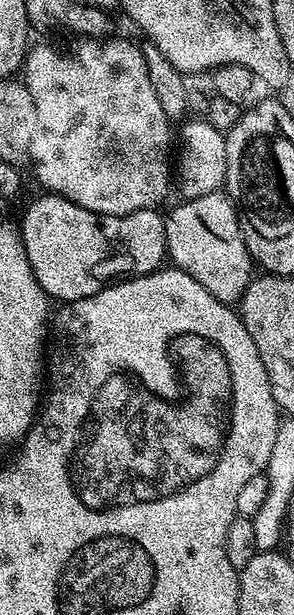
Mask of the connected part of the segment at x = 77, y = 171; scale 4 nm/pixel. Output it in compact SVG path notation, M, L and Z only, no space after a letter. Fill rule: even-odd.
M104 38L100 41L88 39L87 44L80 52L72 56L58 56L47 44L39 44L30 49L25 61L25 83L29 93L33 96L36 107L36 133L29 153L29 163L35 167L35 176L39 179L40 189L48 193L64 196L69 202L81 206L90 212L96 212L98 216L124 216L133 214L137 210L146 208L158 209L159 203L167 196L167 187L173 184L173 132L171 136L172 121L161 110L161 102L157 98L157 90L149 78L147 59L143 57L143 48L135 45L131 40L115 40L116 38Z

